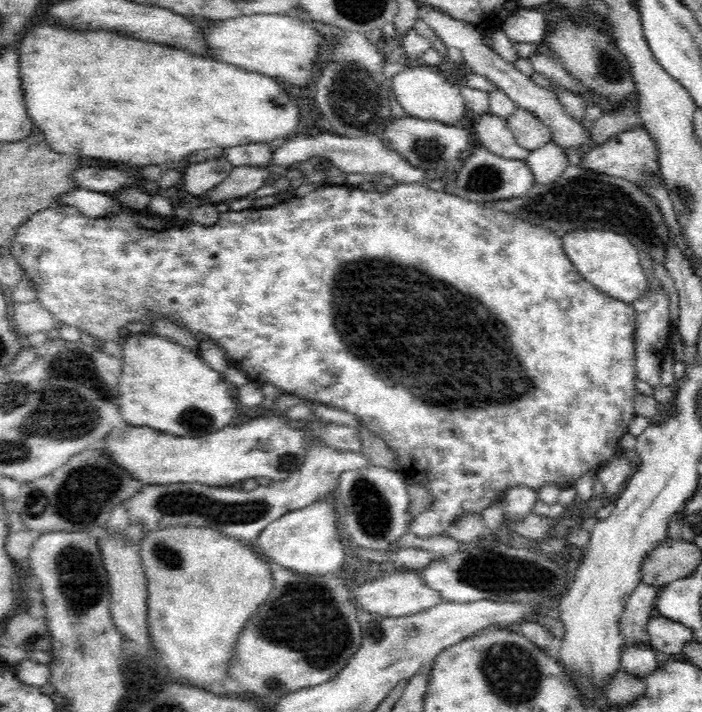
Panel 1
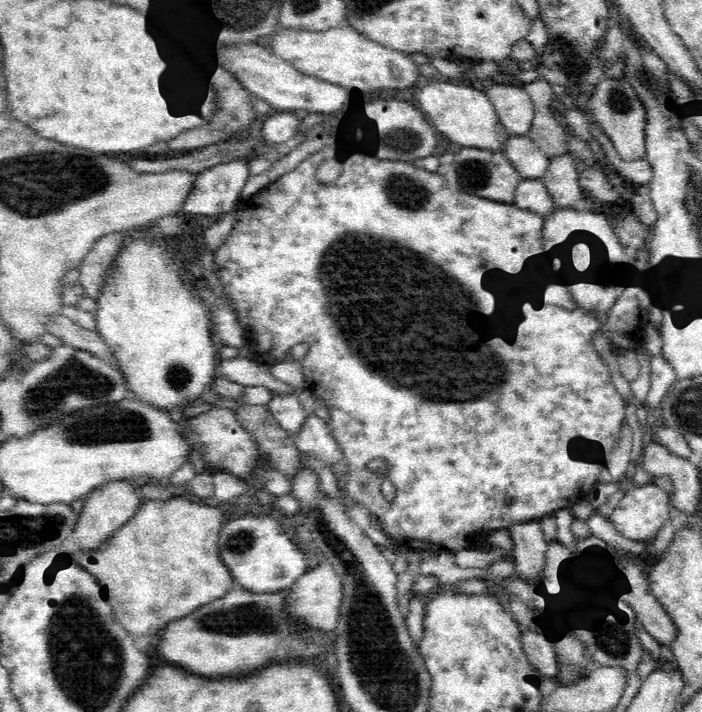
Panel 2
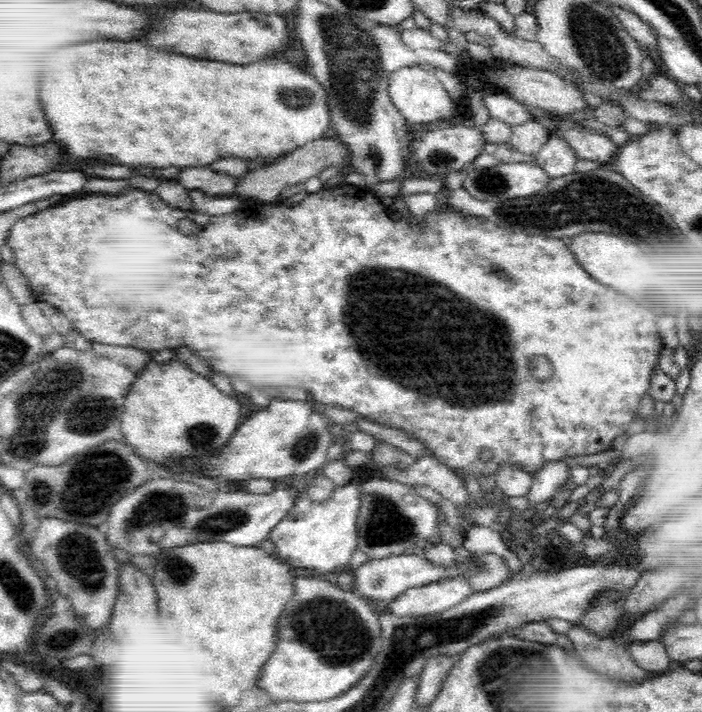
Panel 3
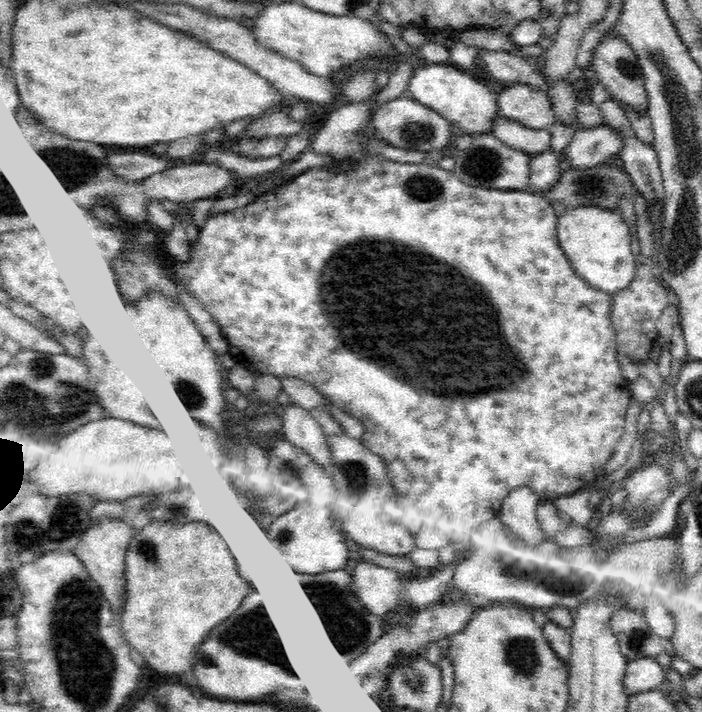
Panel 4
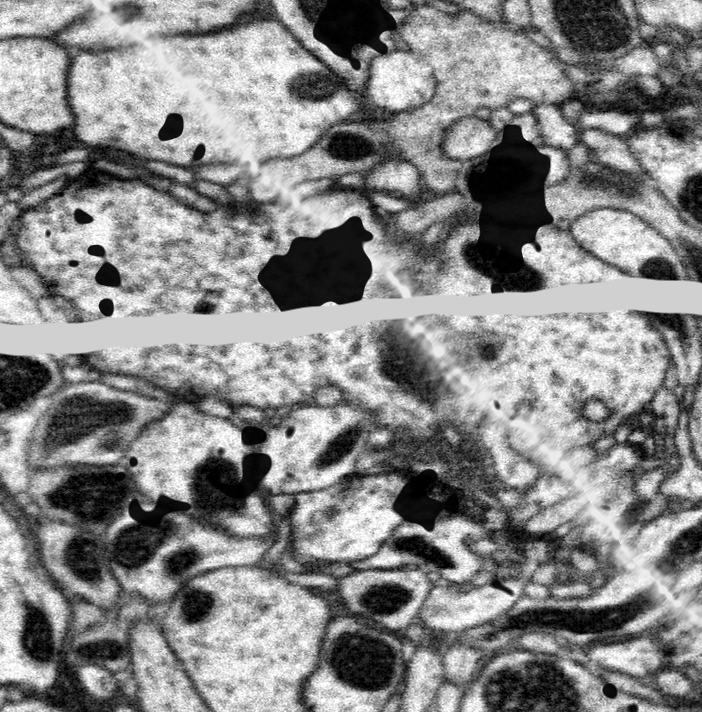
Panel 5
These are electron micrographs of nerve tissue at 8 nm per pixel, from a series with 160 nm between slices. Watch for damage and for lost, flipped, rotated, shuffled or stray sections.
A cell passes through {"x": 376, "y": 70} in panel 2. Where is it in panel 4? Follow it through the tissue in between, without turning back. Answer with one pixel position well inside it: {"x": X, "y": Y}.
{"x": 321, "y": 44}

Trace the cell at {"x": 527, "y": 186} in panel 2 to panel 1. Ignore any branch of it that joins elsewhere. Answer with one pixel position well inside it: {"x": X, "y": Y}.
{"x": 549, "y": 163}

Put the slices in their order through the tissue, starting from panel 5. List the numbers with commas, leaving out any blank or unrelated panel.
5, 3, 1, 4, 2

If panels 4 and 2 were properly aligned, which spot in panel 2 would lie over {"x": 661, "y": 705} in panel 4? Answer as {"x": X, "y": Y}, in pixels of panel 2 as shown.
{"x": 647, "y": 706}

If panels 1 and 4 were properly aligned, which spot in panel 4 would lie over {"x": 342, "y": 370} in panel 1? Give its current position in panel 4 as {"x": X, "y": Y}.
{"x": 339, "y": 364}

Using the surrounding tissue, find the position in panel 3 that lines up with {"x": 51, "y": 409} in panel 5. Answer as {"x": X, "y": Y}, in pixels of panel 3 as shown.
{"x": 45, "y": 385}

